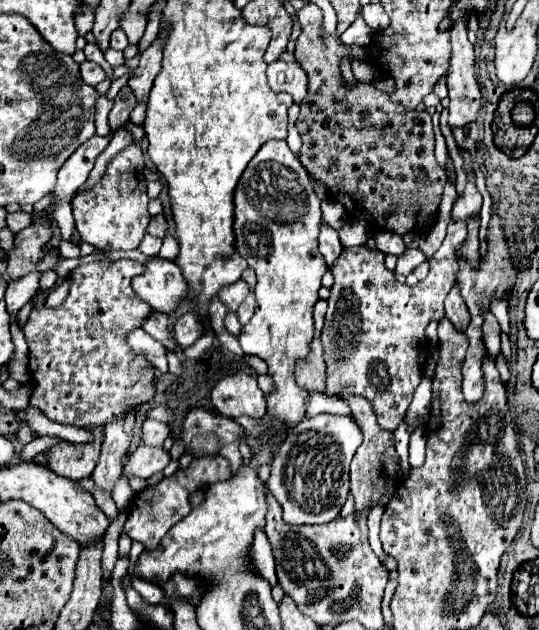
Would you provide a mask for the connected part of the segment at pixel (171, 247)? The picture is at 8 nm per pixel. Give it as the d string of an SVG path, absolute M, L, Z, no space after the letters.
M168 233L164 237L164 243L162 243L162 249L158 253L162 259L168 259L168 261L176 261L178 259L178 241Z

